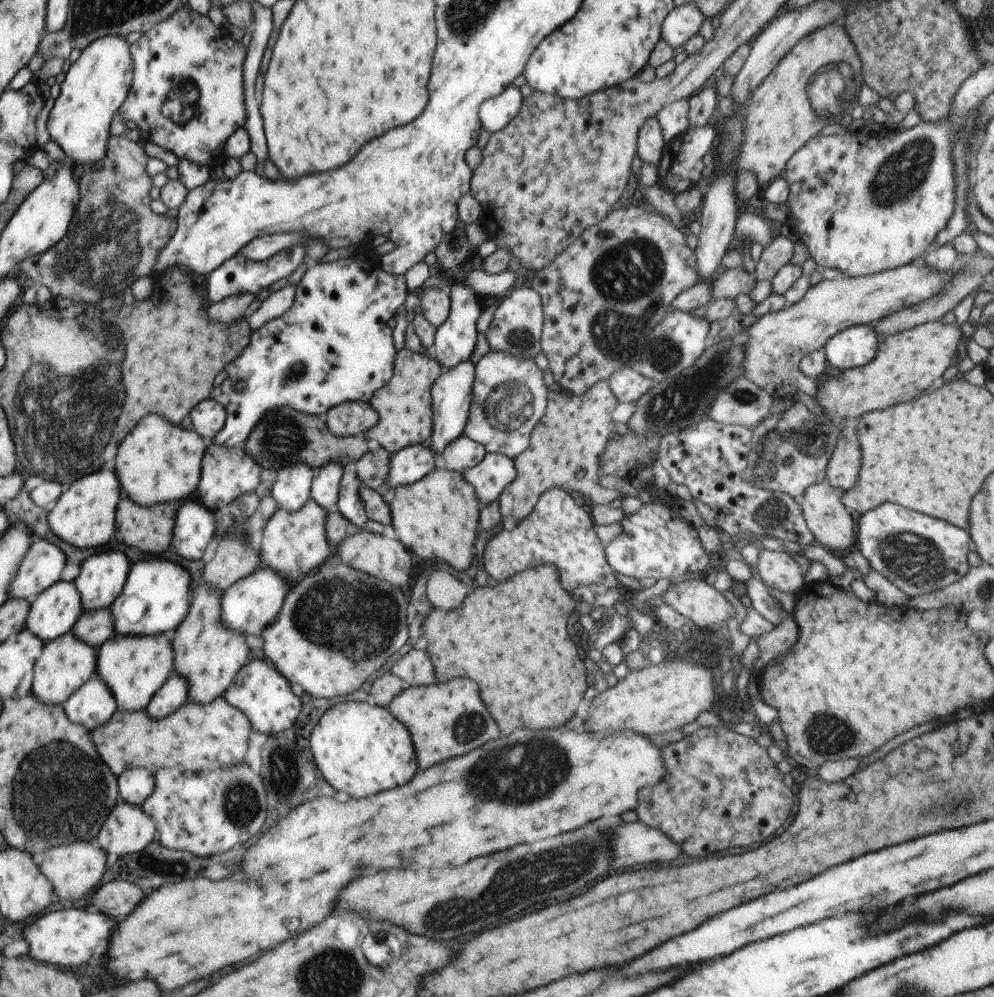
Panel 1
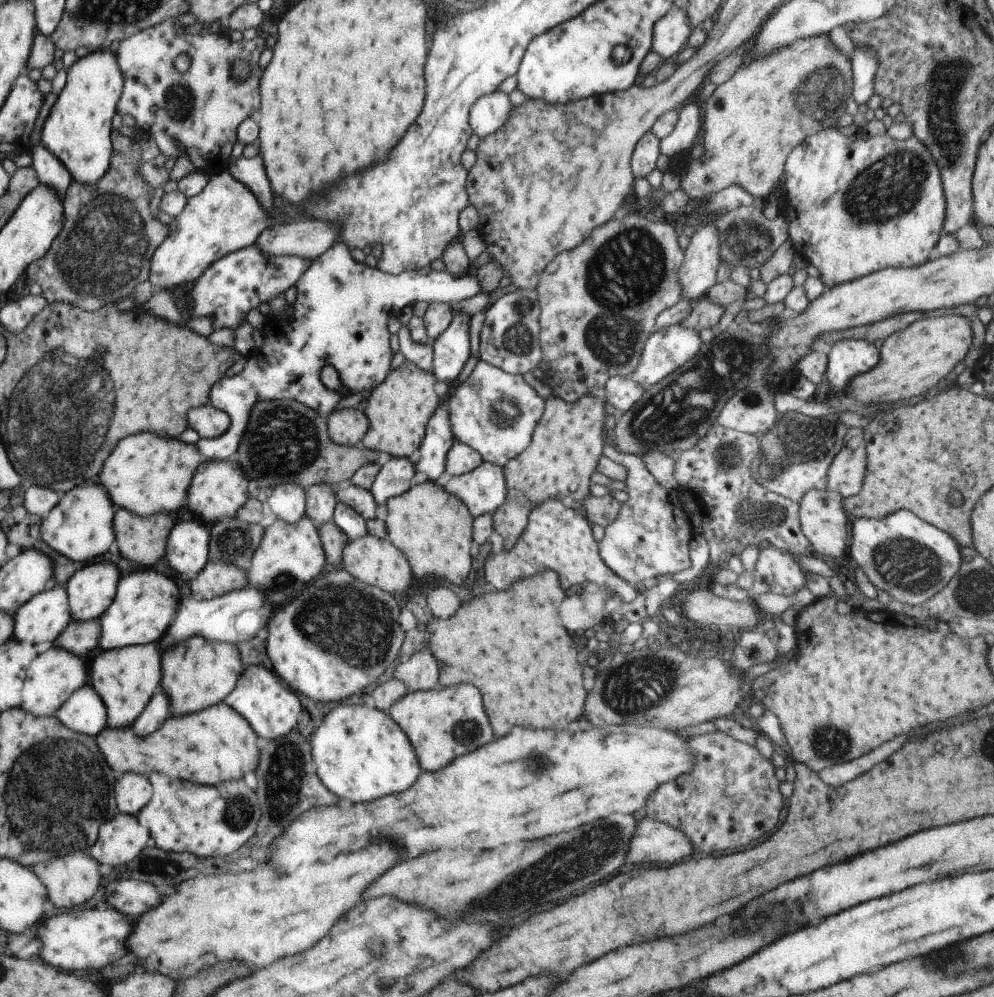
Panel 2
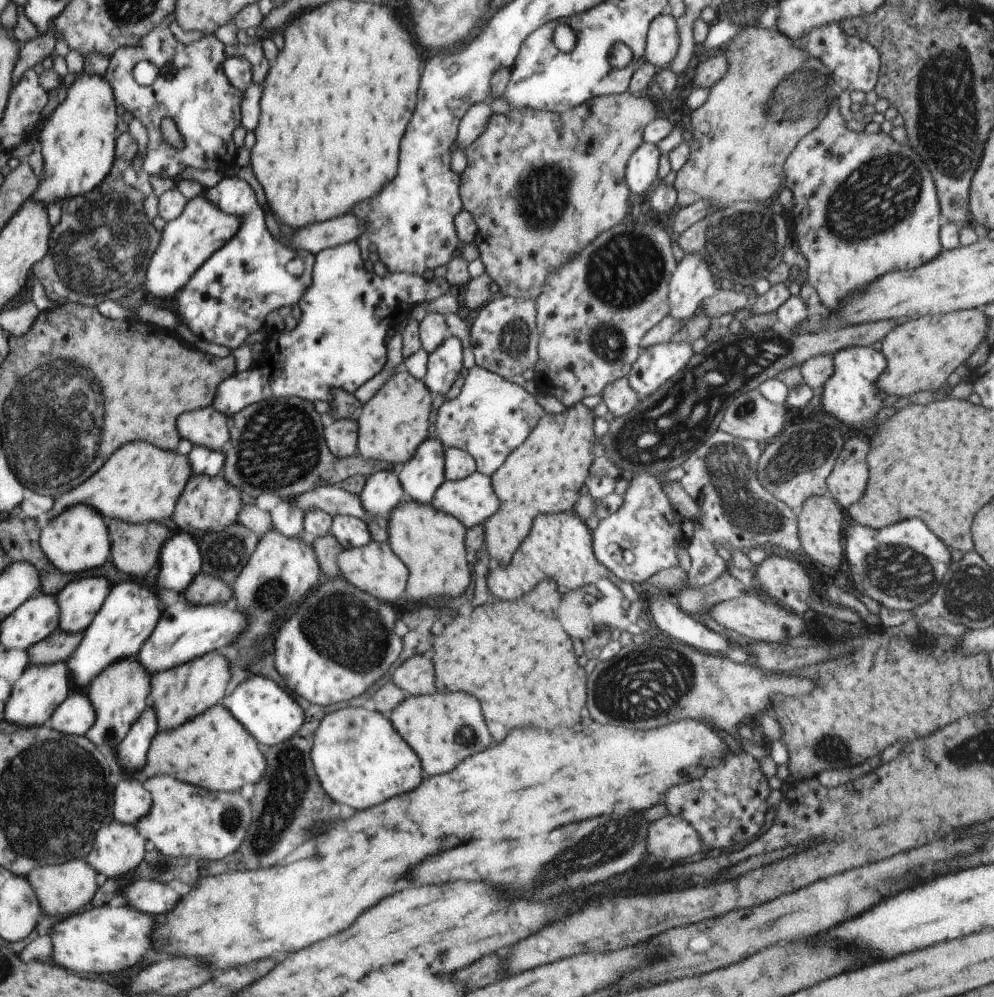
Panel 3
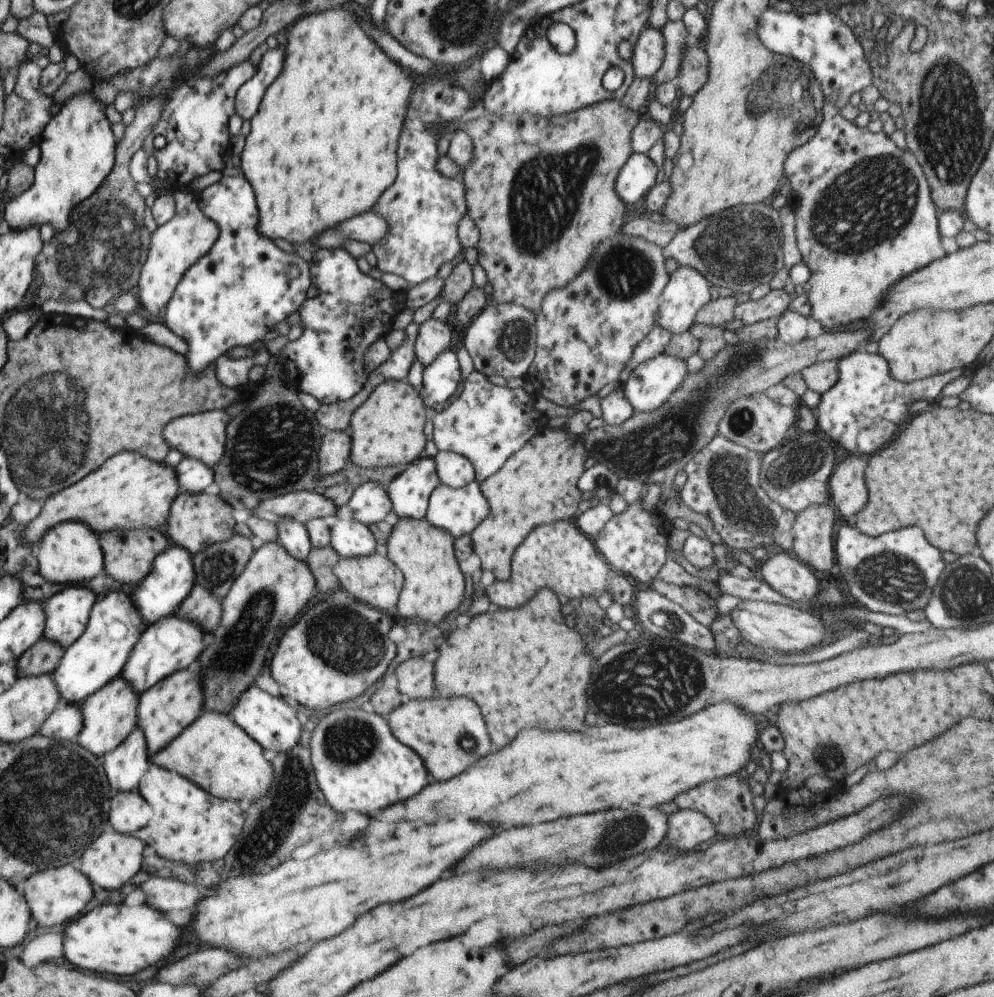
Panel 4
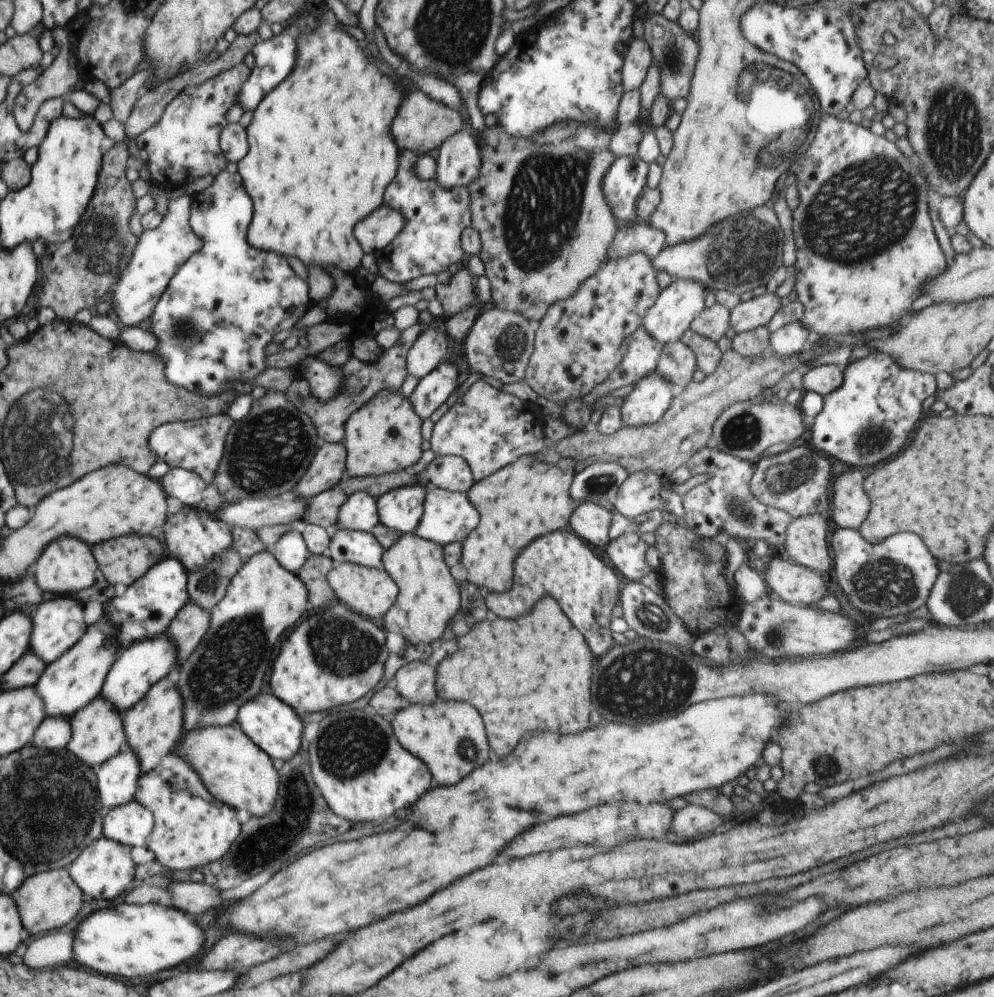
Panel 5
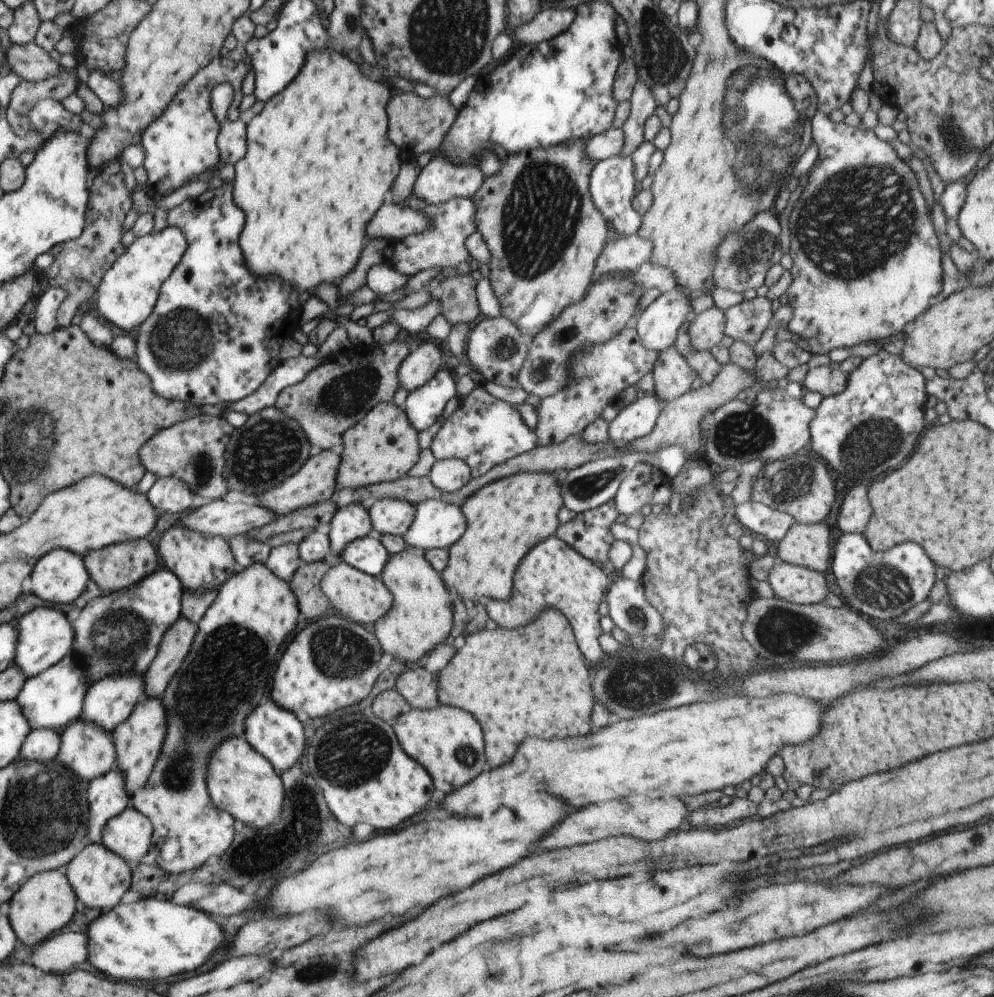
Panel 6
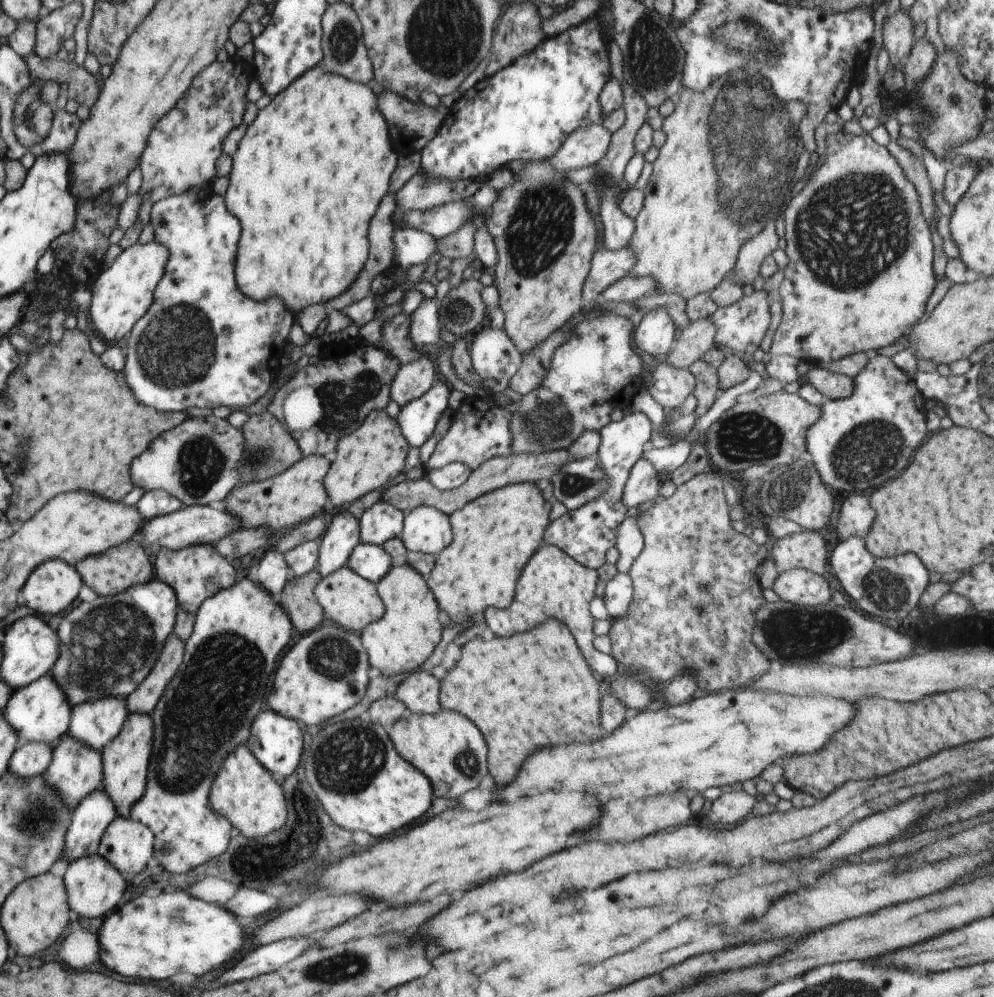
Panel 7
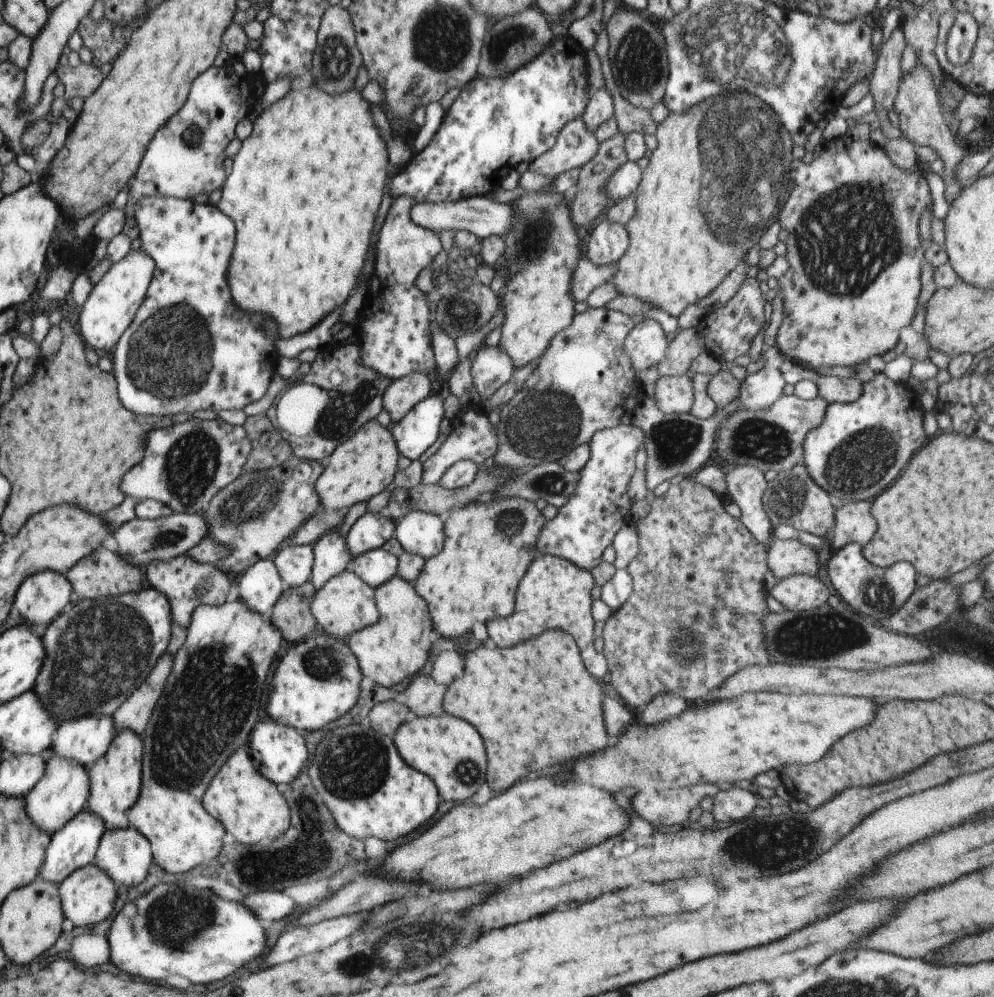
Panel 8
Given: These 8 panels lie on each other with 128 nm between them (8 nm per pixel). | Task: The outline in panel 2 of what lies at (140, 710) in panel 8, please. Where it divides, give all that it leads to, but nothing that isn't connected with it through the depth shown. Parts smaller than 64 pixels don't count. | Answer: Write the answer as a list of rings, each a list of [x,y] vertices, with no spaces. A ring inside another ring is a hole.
[[[212,561],[190,582],[191,592],[204,599],[226,595],[249,585],[247,572],[232,563]]]

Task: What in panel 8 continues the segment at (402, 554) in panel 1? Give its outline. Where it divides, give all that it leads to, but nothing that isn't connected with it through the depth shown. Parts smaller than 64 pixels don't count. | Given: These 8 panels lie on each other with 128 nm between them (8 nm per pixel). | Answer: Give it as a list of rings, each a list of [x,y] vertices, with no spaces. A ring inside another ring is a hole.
[[[350,568],[334,575],[322,588],[314,592],[311,611],[317,620],[318,630],[343,640],[363,628],[372,626],[379,619],[375,588],[366,584]]]

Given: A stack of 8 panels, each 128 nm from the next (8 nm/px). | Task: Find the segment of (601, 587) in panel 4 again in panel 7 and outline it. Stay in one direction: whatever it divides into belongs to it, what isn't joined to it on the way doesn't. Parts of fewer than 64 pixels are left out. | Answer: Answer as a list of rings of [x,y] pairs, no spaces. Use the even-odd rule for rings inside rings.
[[[546,542],[543,544],[544,546],[540,546],[540,550],[532,556],[532,560],[526,563],[524,570],[520,573],[520,580],[516,584],[516,598],[512,600],[510,608],[496,610],[496,614],[494,614],[494,608],[488,608],[486,624],[498,636],[512,636],[542,624],[546,618],[556,618],[570,628],[590,668],[600,676],[612,678],[621,669],[620,664],[612,655],[600,654],[592,644],[595,638],[592,631],[595,619],[590,613],[590,602],[595,597],[598,573],[593,568],[576,562],[557,546]]]

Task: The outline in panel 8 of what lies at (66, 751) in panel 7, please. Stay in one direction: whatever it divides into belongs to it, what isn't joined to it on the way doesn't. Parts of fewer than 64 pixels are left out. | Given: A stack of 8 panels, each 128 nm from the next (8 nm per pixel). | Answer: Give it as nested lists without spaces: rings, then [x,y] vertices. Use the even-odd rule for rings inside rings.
[[[50,754],[46,758],[44,776],[26,794],[27,813],[42,830],[48,831],[52,836],[74,819],[80,811],[87,808],[90,796],[90,769],[78,761],[64,758],[62,755]]]

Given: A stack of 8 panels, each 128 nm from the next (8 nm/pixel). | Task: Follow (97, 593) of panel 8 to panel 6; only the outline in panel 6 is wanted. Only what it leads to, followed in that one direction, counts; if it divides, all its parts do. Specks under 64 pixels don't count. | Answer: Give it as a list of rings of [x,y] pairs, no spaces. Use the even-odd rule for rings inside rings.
[[[138,539],[111,544],[98,551],[88,551],[84,556],[87,571],[91,573],[94,582],[105,594],[124,591],[164,568],[163,556],[160,556],[160,543],[155,540]]]

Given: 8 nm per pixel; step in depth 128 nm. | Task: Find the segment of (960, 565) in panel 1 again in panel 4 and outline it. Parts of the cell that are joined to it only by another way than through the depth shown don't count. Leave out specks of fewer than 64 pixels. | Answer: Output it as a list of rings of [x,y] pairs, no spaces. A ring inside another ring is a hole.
[[[850,523],[838,530],[835,546],[836,562],[850,588],[850,594],[860,607],[872,612],[906,615],[911,610],[922,610],[947,565],[940,558],[940,550],[928,544],[916,526],[873,537],[860,532]]]

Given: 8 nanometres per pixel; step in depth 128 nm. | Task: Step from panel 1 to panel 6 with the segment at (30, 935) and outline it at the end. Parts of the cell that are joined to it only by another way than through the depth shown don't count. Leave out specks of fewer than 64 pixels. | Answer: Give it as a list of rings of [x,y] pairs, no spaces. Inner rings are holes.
[[[142,897],[137,902],[119,904],[110,912],[95,918],[85,932],[88,944],[88,962],[116,980],[164,980],[174,974],[198,971],[222,944],[224,934],[220,926],[202,911],[190,905],[170,903],[166,897]]]

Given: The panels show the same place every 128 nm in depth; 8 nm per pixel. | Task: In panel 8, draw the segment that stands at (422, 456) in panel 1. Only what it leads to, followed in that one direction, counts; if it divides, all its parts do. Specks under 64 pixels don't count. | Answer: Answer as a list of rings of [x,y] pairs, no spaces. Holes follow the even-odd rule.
[[[338,529],[326,533],[313,544],[315,559],[310,580],[316,590],[350,566],[352,558],[347,538],[341,536]]]

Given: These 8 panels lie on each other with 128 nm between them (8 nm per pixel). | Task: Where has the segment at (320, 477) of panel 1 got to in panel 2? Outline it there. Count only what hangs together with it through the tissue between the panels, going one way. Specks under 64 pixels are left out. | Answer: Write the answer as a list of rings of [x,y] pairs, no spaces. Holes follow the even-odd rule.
[[[322,483],[312,485],[306,490],[306,510],[305,514],[310,517],[317,528],[333,520],[333,512],[337,503],[337,492],[332,489],[332,485]]]

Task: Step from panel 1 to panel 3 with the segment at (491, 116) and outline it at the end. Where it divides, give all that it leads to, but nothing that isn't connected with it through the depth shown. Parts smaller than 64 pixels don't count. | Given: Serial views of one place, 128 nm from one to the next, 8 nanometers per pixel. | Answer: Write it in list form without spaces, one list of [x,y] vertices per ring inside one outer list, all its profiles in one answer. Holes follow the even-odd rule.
[[[491,99],[473,104],[462,117],[456,142],[460,145],[460,149],[465,150],[485,131],[493,115],[490,103],[492,103]]]

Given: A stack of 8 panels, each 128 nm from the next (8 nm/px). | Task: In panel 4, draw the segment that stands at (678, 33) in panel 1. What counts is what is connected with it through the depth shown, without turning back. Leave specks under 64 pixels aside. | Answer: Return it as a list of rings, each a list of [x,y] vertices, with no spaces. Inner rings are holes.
[[[646,26],[634,44],[631,63],[635,78],[653,77],[665,59],[665,40],[662,29]]]

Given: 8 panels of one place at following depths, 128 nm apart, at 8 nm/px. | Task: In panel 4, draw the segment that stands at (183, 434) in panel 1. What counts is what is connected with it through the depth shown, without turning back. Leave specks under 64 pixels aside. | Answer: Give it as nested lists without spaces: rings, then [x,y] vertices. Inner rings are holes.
[[[120,452],[120,456],[112,456],[100,472],[92,472],[92,476],[86,476],[82,482],[49,496],[40,514],[26,525],[23,541],[34,547],[48,531],[68,521],[82,521],[101,534],[116,529],[162,528],[170,518],[172,503],[179,493],[175,468],[157,463],[143,454]]]

